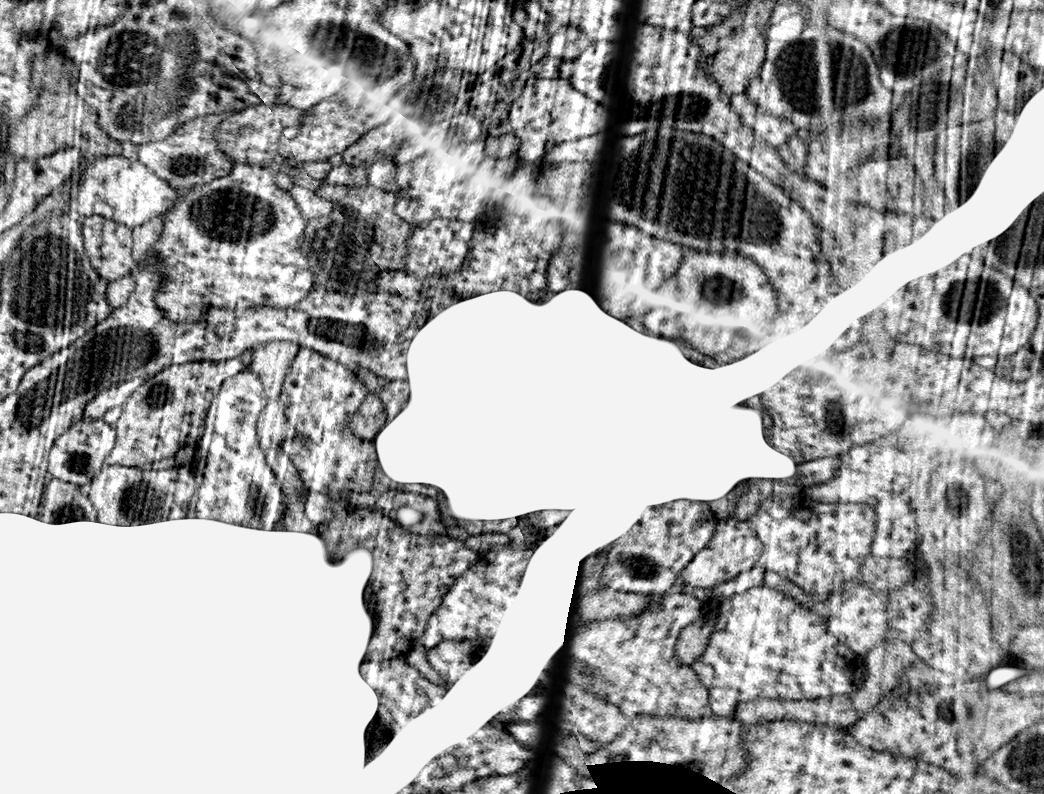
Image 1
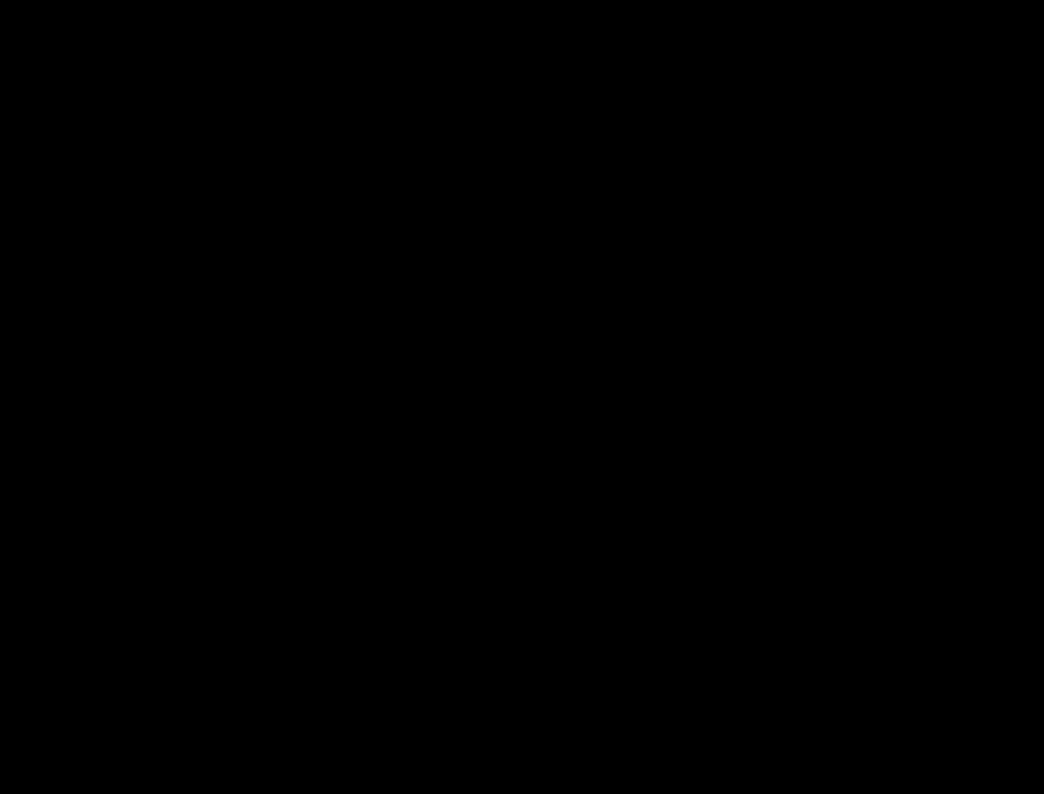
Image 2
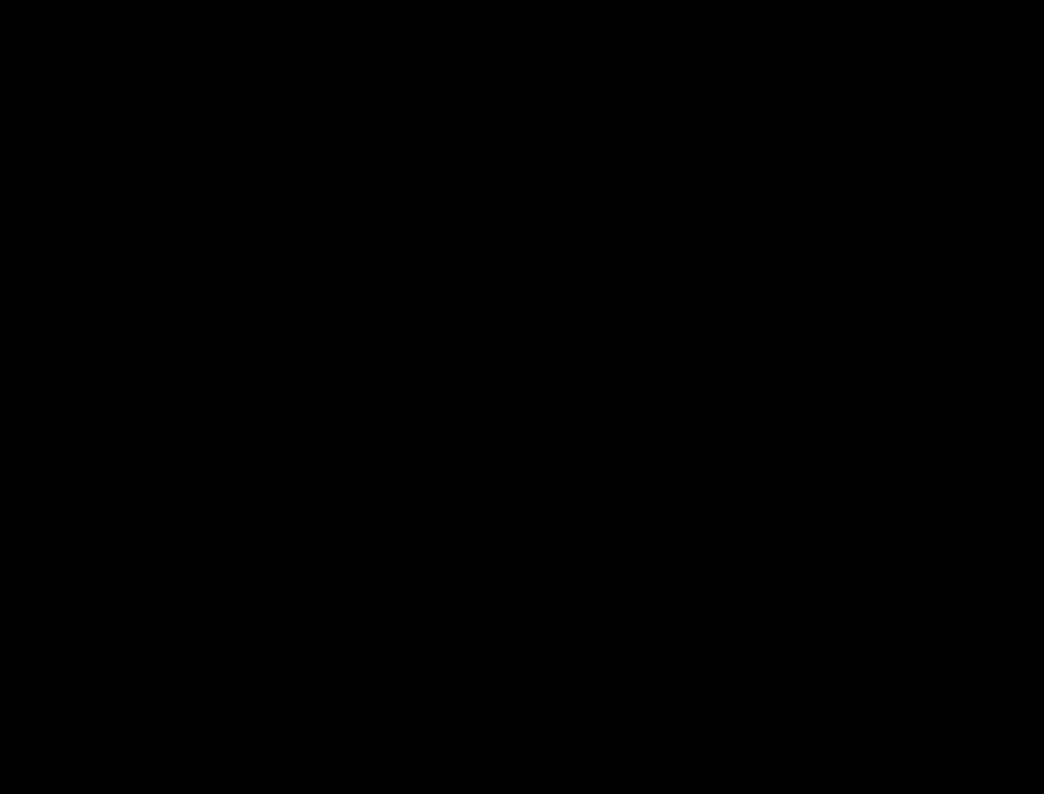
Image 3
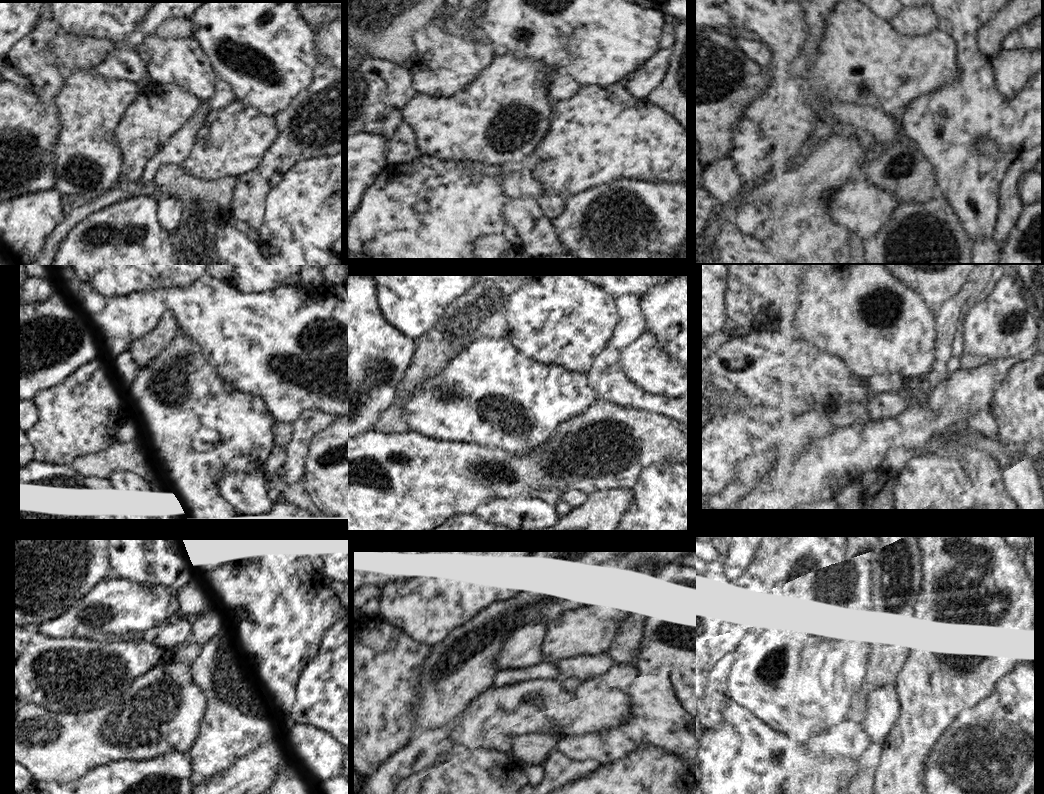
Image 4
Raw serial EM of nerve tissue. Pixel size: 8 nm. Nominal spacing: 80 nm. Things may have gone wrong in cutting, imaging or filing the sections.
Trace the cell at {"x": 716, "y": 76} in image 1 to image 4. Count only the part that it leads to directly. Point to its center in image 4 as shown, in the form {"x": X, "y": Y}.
{"x": 714, "y": 80}

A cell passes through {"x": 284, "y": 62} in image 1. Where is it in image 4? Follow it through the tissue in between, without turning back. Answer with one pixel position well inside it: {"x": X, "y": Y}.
{"x": 182, "y": 62}

